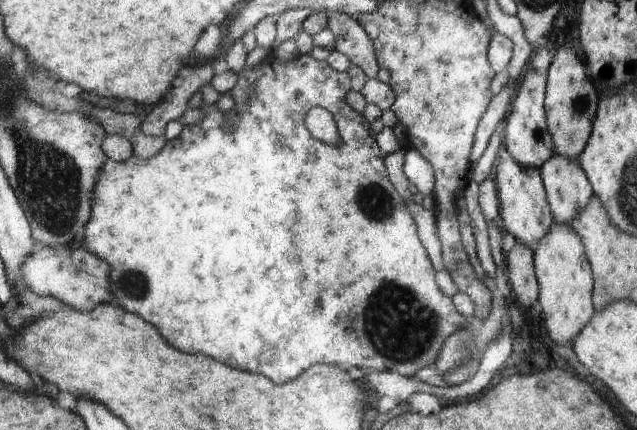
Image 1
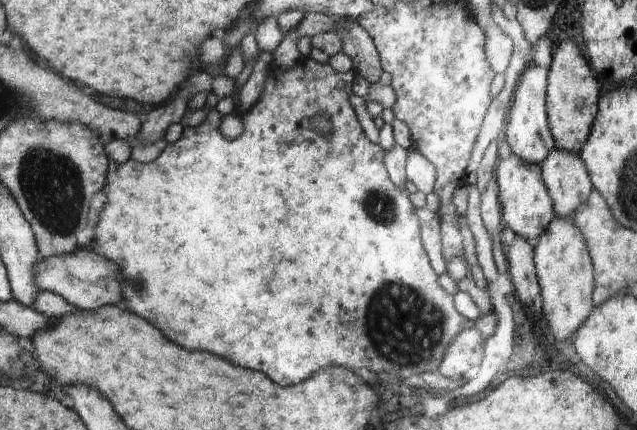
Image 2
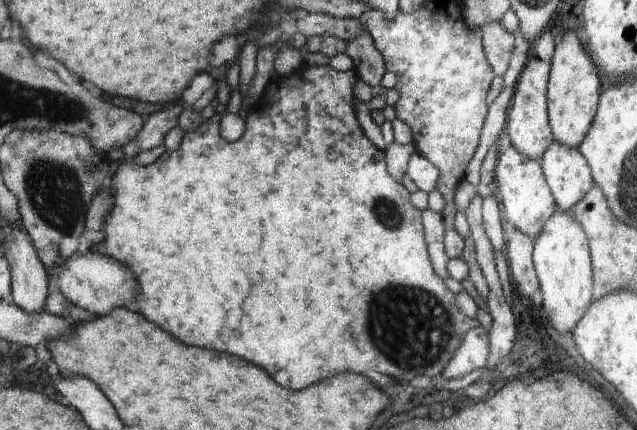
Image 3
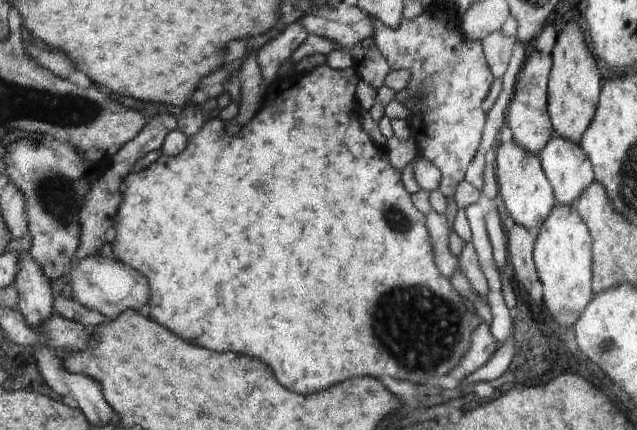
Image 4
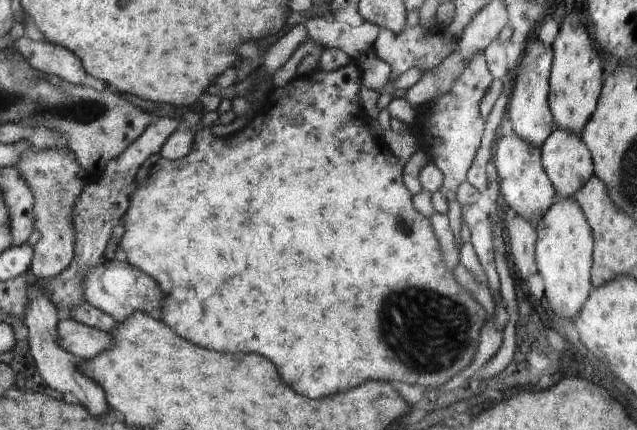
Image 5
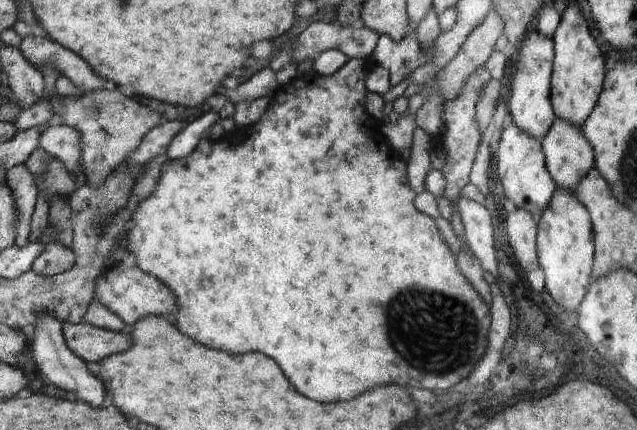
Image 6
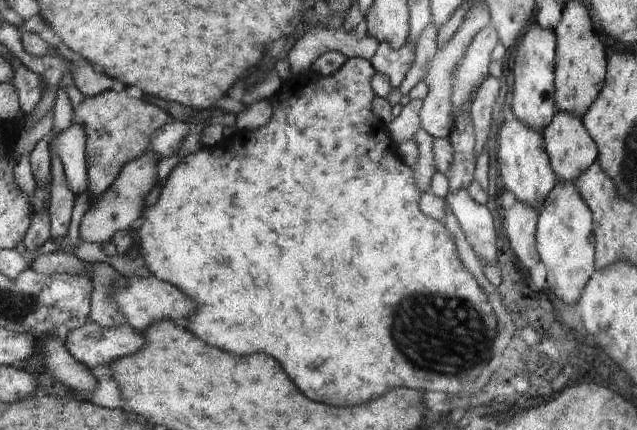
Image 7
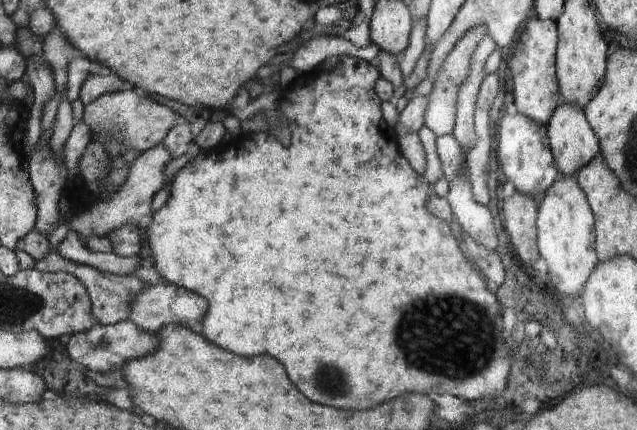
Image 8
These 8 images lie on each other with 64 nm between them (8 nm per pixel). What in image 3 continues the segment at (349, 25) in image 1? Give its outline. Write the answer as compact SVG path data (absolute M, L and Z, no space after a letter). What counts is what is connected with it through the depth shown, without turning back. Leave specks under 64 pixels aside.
M360 32L352 40L346 41L345 53L352 59L358 78L377 89L387 70L384 58L376 48L370 33Z

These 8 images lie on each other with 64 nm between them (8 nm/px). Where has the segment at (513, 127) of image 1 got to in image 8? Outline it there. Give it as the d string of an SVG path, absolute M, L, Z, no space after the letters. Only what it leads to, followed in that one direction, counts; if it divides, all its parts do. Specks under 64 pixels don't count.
M532 17L524 26L516 37L514 48L515 54L512 54L510 60L510 70L514 79L514 104L516 105L517 114L522 114L526 118L540 125L547 125L550 118L553 116L554 110L562 103L559 96L559 87L557 82L557 74L555 68L555 55L557 48L557 27L550 20L539 20L537 17Z

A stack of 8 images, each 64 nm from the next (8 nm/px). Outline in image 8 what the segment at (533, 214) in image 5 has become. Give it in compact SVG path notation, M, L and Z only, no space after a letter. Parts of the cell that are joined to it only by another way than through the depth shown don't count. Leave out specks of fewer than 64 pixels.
M502 113L496 135L499 166L502 166L506 181L510 181L519 194L532 198L539 208L550 186L562 176L555 168L554 156L549 150L546 125L533 122L522 114Z

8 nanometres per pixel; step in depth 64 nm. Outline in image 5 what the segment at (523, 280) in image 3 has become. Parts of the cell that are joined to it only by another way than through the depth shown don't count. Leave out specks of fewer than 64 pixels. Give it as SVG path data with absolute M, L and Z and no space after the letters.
M518 216L508 223L507 228L510 252L514 258L513 268L524 280L530 280L538 273L535 262L535 228Z

